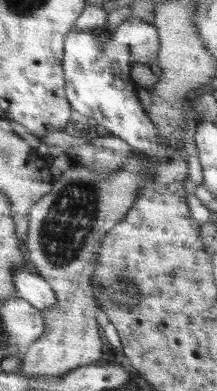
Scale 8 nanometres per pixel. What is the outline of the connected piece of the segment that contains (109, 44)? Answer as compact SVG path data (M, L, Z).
M133 17L111 28L105 22L94 29L72 29L65 41L65 94L70 95L74 111L96 119L110 134L126 140L136 150L158 157L172 156L173 159L182 156L180 150L161 144L157 129L138 100L137 86L129 77L132 62L155 63L160 41L153 23Z

